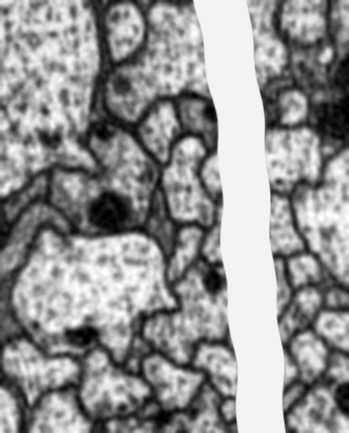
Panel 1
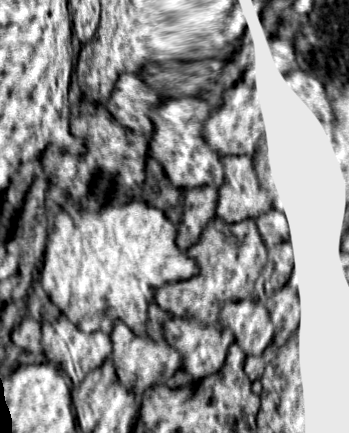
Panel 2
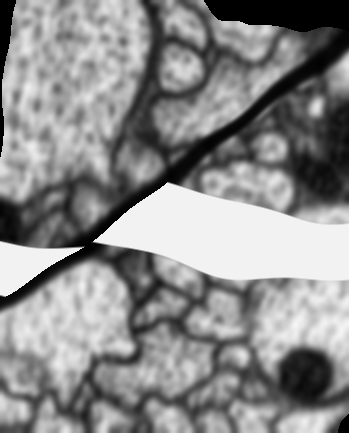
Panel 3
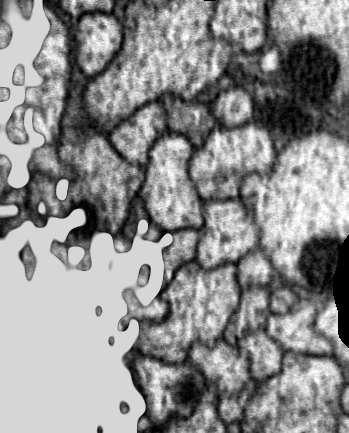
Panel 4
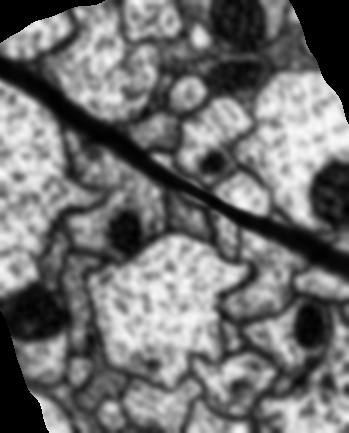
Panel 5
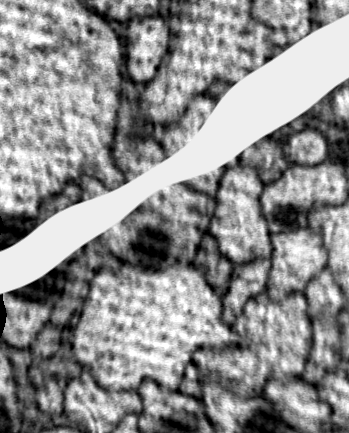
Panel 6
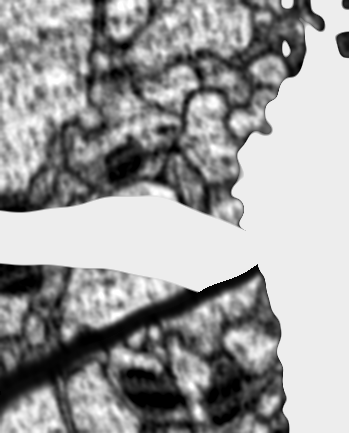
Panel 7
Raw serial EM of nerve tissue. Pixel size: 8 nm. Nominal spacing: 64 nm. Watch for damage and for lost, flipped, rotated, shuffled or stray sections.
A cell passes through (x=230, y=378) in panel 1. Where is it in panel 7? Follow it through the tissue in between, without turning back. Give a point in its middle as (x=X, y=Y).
(x=258, y=351)

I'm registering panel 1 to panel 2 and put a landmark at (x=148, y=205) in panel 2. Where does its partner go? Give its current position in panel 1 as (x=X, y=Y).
(x=149, y=232)

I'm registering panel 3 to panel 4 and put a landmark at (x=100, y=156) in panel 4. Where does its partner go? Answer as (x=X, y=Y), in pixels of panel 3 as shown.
(x=154, y=167)

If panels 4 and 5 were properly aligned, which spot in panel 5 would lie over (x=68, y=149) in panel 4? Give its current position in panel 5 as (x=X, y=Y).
(x=88, y=175)

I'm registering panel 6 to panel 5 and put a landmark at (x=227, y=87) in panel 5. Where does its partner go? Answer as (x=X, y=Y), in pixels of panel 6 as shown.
(x=343, y=164)

